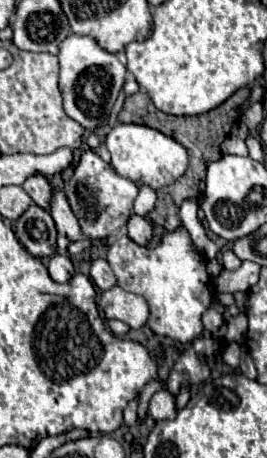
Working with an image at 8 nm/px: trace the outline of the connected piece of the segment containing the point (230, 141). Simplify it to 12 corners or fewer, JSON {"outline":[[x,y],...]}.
{"outline":[[228,136],[222,142],[222,154],[248,156],[244,140]]}

